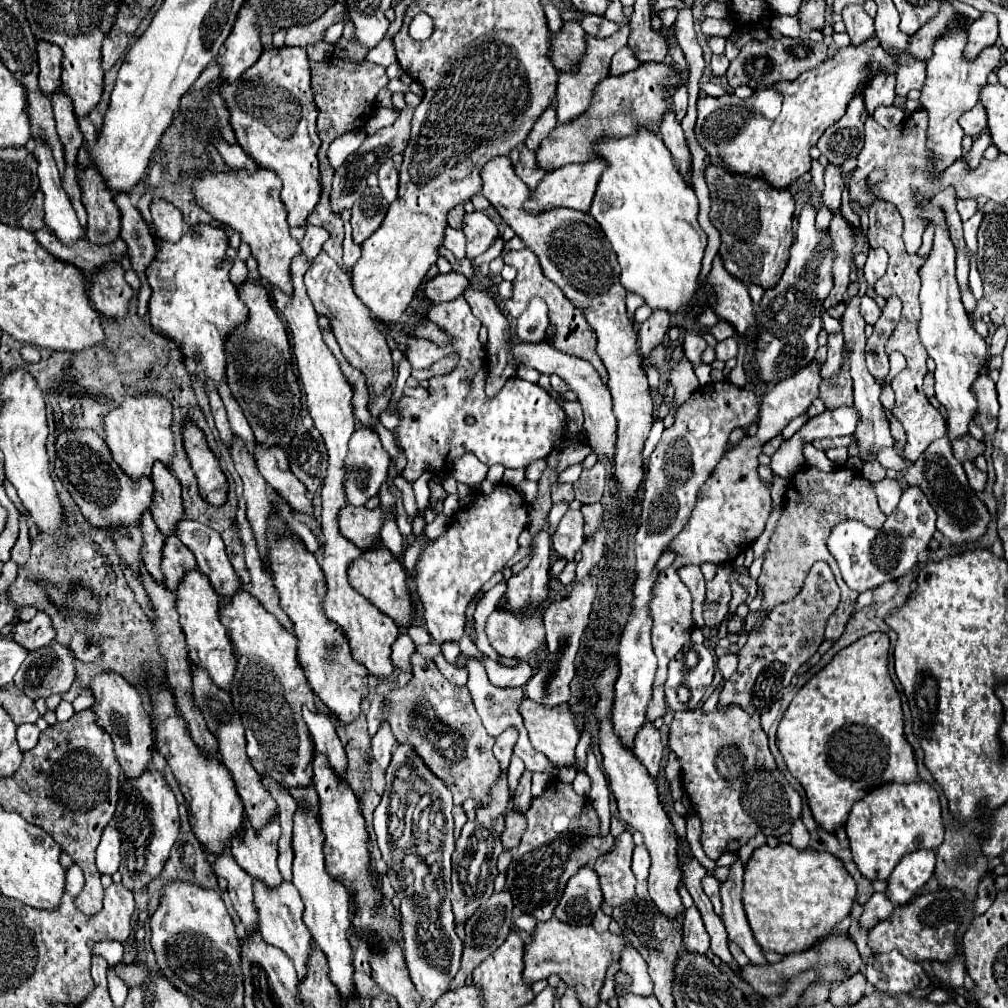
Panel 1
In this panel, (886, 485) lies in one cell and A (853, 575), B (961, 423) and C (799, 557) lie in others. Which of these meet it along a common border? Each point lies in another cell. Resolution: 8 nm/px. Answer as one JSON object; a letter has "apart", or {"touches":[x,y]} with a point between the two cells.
{"A":{"touches":[898,502]},"B":"apart","C":{"touches":[877,500]}}

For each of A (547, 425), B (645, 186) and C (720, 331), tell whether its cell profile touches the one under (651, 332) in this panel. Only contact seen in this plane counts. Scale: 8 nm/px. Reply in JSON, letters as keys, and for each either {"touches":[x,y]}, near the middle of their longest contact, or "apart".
{"A":"apart","B":{"touches":[662,310]},"C":"apart"}

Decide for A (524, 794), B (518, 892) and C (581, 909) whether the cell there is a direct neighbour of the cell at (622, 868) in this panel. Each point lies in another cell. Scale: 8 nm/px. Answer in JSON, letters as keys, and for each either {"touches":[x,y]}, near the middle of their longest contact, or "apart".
{"A":"apart","B":{"touches":[606,853]},"C":{"touches":[599,883]}}

